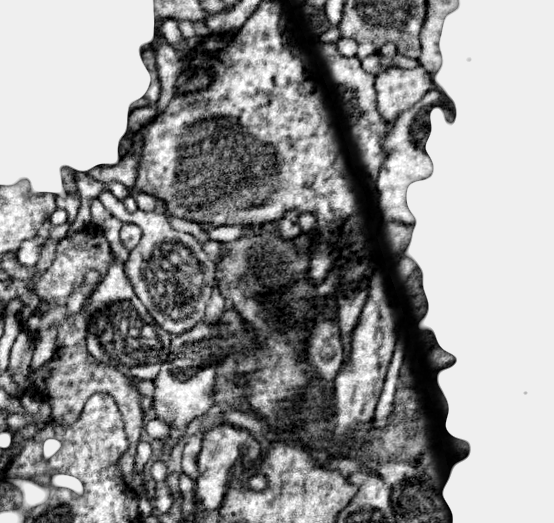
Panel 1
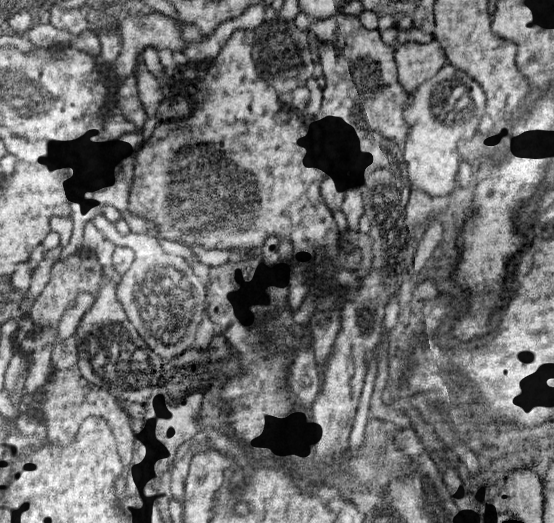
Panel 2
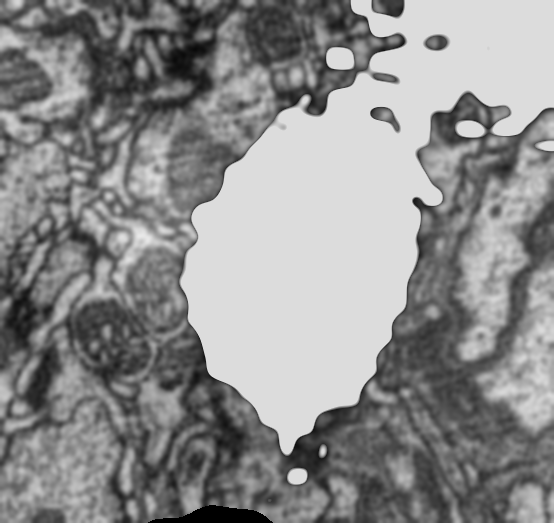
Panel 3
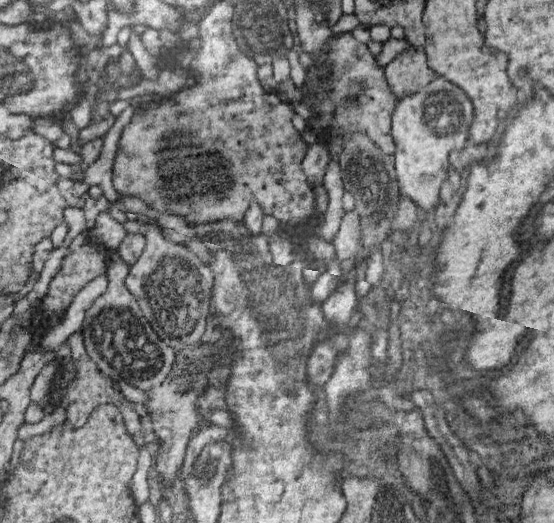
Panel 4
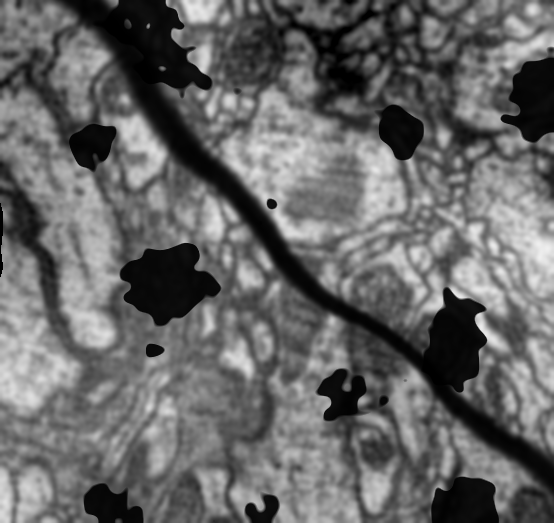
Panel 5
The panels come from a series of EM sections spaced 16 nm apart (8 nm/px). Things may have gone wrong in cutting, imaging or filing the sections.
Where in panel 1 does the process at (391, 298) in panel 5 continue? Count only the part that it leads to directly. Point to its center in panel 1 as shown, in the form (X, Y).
(171, 275)

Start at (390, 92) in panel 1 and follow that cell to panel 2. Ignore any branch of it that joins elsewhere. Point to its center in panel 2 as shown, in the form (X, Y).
(417, 62)

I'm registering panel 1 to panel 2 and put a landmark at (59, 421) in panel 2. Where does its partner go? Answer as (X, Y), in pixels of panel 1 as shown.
(64, 399)

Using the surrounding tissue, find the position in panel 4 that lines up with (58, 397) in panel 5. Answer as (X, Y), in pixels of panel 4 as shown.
(520, 413)

